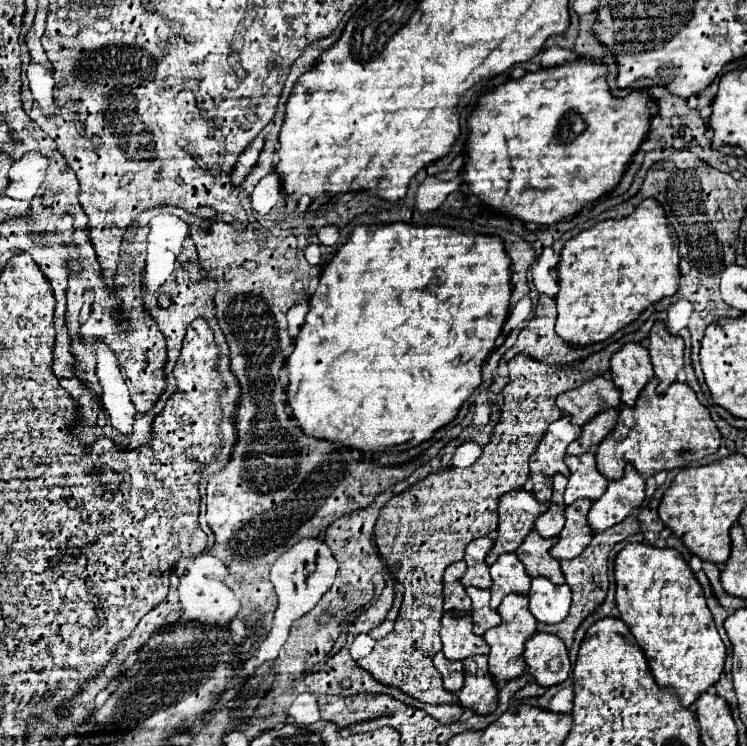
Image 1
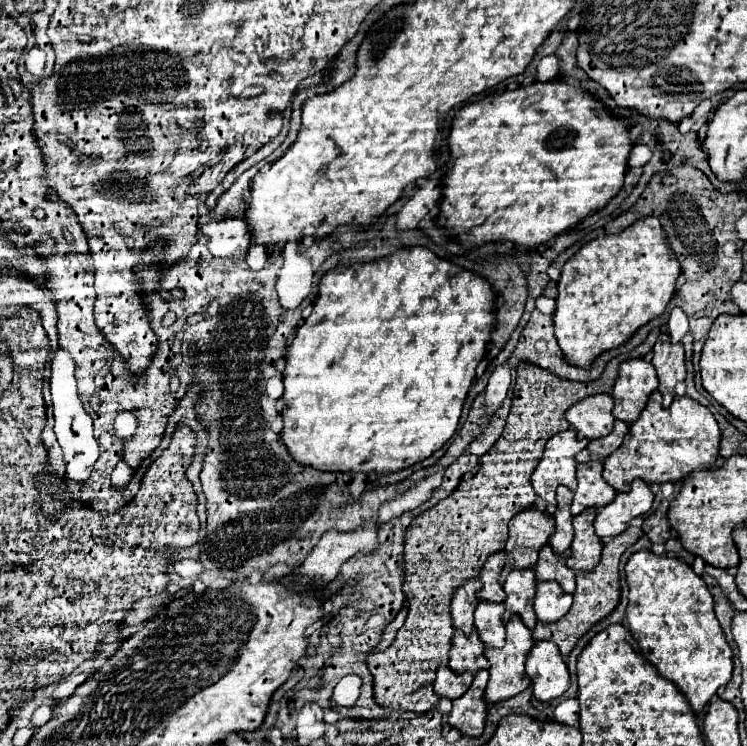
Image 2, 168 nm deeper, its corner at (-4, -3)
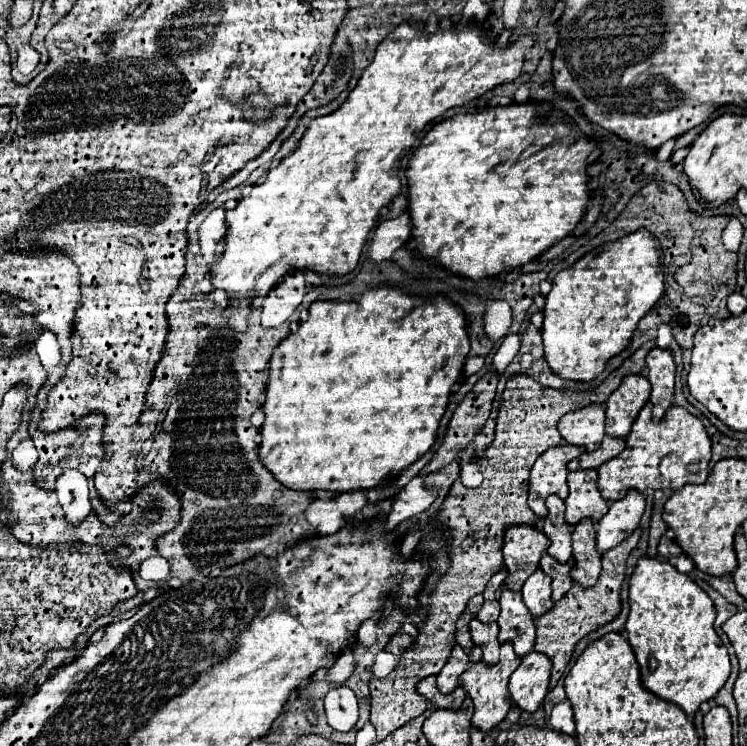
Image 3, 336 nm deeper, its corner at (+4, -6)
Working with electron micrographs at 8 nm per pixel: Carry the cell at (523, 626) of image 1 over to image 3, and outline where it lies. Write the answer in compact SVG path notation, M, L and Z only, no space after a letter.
M504 642L500 646L500 662L486 666L486 662L476 662L472 664L464 676L462 676L462 686L466 688L468 696L474 702L474 716L472 716L472 724L478 726L480 730L492 730L496 724L500 724L506 716L506 712L512 706L510 700L510 692L508 692L508 680L512 676L512 672L518 668L520 658L516 656L516 652L512 650L510 642Z

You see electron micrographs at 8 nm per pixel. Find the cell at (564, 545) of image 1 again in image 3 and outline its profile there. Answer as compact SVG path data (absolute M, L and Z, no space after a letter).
M590 518L574 524L572 530L572 556L576 566L570 570L574 582L582 586L594 586L600 576L600 552L596 548L596 530Z

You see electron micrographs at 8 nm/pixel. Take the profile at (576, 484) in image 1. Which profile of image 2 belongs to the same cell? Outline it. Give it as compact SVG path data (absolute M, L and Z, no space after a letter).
M600 461L580 463L576 469L576 479L578 479L578 489L574 491L574 501L570 509L572 515L578 515L588 507L600 509L614 501L616 491L604 481Z

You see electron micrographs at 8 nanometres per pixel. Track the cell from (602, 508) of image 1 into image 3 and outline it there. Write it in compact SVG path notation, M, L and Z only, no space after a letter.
M628 490L626 498L610 504L608 514L596 522L596 546L600 552L614 548L618 542L626 540L626 536L632 534L644 514L644 504L646 500L638 490Z

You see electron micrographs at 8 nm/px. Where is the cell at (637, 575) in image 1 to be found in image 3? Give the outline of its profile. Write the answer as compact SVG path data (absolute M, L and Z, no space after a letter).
M658 558L638 560L628 590L630 614L624 630L640 664L642 684L694 716L700 704L714 698L730 676L726 646L712 626L716 618L714 604L696 582Z

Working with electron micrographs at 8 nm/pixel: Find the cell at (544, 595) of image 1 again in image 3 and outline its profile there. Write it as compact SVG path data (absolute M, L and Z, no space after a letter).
M536 570L522 586L522 598L530 614L542 616L554 608L554 602L550 598L552 588L550 588L550 576L546 576L542 570Z

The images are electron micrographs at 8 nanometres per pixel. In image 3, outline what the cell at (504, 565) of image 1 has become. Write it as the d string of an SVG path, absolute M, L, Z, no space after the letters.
M504 590L500 596L500 608L502 610L498 618L498 626L500 626L498 640L512 642L514 652L518 656L528 654L534 646L536 630L534 630L534 618L524 606L520 592Z

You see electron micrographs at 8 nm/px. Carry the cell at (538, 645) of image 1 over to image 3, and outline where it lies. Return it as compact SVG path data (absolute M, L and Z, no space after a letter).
M534 650L528 652L522 658L518 670L510 678L508 688L512 694L512 702L526 712L536 712L548 692L550 674L552 674L550 658Z

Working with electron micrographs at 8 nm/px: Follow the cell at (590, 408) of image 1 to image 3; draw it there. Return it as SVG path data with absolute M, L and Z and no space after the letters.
M590 404L568 412L564 418L560 418L558 430L568 444L584 446L588 452L592 452L604 438L604 408L600 404Z

